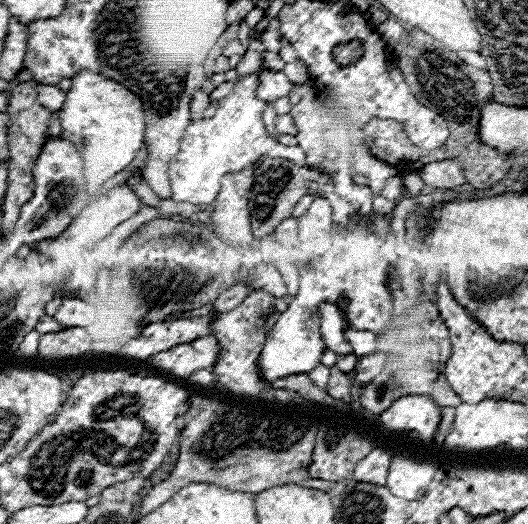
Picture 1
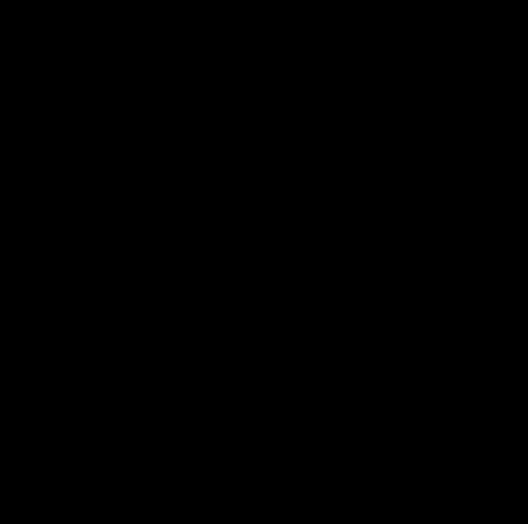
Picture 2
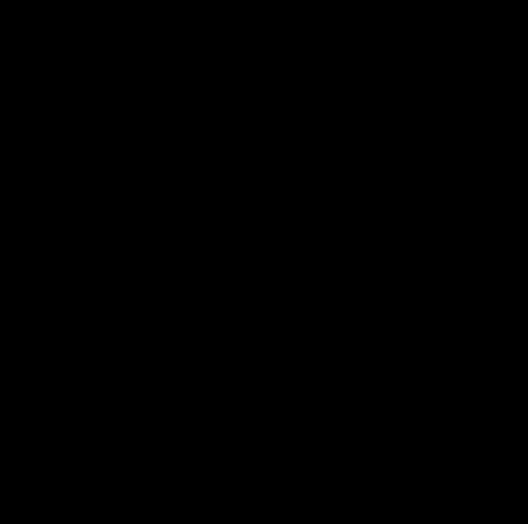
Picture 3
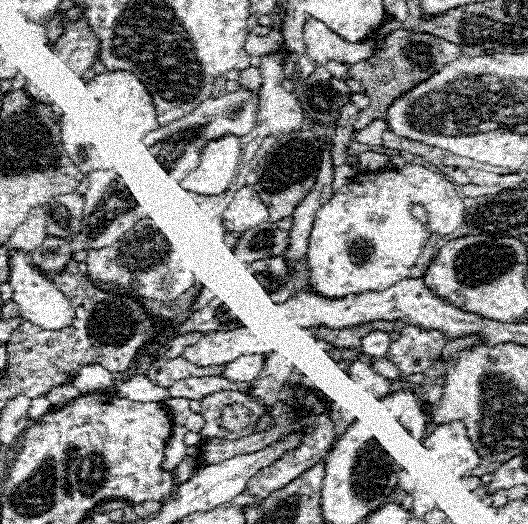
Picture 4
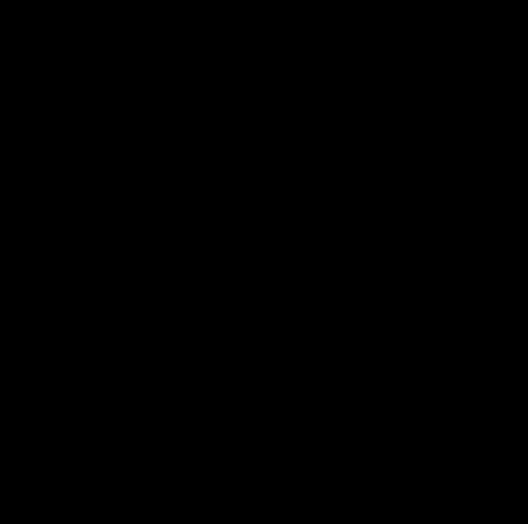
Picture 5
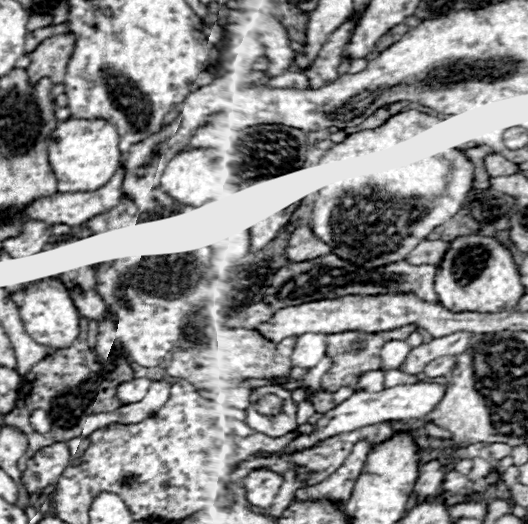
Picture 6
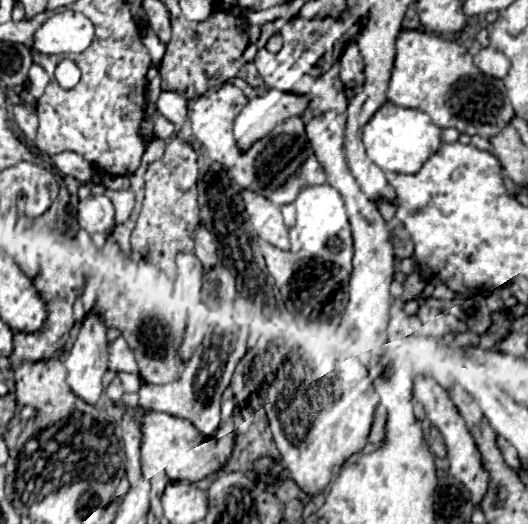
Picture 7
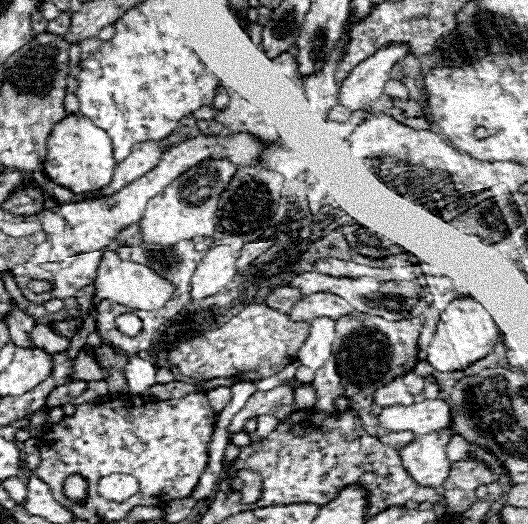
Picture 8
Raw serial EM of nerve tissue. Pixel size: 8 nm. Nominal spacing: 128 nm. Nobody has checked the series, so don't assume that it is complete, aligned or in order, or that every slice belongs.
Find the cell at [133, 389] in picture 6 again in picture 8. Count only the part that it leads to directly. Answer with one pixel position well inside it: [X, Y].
[139, 374]

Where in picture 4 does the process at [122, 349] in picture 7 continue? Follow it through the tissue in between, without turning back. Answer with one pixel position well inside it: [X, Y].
[377, 344]

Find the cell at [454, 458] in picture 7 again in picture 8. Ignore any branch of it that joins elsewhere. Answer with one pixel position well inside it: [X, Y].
[368, 82]

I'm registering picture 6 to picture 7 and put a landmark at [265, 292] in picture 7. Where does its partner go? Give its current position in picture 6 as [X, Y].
[290, 234]

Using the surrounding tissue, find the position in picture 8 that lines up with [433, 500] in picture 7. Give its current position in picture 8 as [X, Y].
[458, 62]

